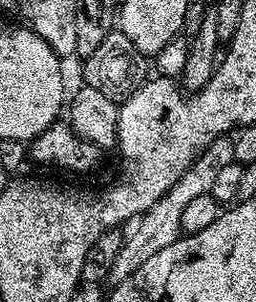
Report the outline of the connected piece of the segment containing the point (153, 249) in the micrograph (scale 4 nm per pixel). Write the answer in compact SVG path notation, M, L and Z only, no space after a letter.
M229 136L218 137L212 143L208 143L208 147L202 150L201 155L190 164L188 171L184 171L184 175L180 175L180 179L176 183L172 183L172 187L167 193L160 195L160 199L156 199L156 203L152 203L148 212L137 218L136 224L133 226L135 229L131 233L125 234L120 247L120 255L116 255L112 274L113 280L120 282L128 279L128 275L132 275L132 271L139 269L147 259L152 259L152 255L157 255L160 251L164 251L164 247L176 243L178 238L183 236L180 218L188 202L197 199L199 195L208 193L212 187L212 182L216 180L217 173L223 167L232 164L235 164L235 159L232 155L232 143Z

